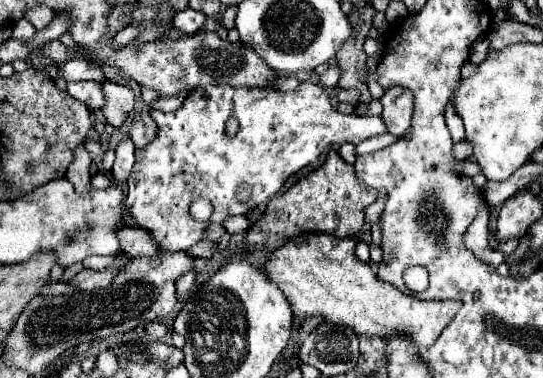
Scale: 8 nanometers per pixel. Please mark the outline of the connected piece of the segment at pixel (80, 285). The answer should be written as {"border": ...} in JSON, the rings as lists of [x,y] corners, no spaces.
{"border":[[[83,270],[83,272],[79,272],[69,284],[75,288],[75,290],[79,290],[79,292],[83,292],[83,290],[87,290],[87,292],[91,292],[91,290],[95,290],[95,288],[105,288],[107,284],[111,284],[111,280],[115,278],[115,274],[117,274],[117,270],[103,270],[103,272],[93,272],[93,270]]]}

